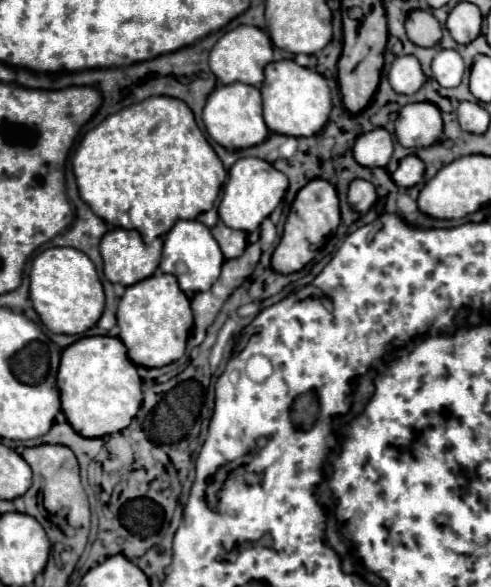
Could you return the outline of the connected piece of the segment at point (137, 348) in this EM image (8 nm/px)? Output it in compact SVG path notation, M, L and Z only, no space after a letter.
M157 273L157 275L151 275L149 279L143 279L143 281L131 285L131 287L127 287L125 295L119 301L117 325L121 329L119 339L125 343L129 359L135 365L141 365L141 367L163 367L163 365L169 365L169 363L177 361L185 353L187 335L189 335L189 329L193 327L193 313L191 313L187 295L179 289L177 277L173 277L169 273Z

